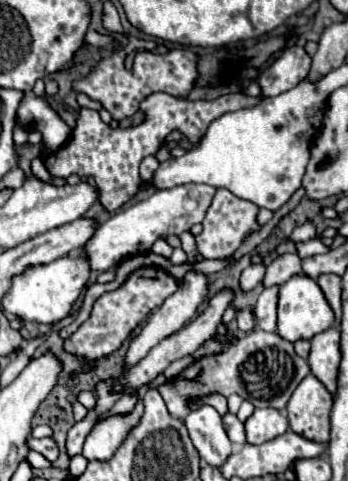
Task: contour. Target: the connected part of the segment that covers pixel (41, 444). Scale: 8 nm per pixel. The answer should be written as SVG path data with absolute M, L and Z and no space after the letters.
M28 438L28 446L30 446L30 450L40 452L50 462L54 462L58 458L58 446L56 446L56 442L52 438L42 438L42 440Z

